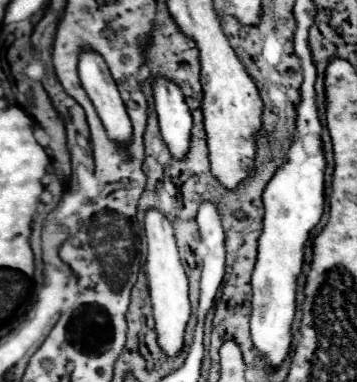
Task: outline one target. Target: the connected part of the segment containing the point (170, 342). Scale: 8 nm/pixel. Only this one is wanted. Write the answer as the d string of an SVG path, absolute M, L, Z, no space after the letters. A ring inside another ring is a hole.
M147 209L145 213L145 233L147 233L147 263L145 263L145 275L149 281L149 293L153 303L153 315L155 315L155 329L161 349L167 355L177 355L183 347L183 331L191 315L189 307L189 293L187 293L187 275L183 271L175 233L171 221L161 213L159 209Z

